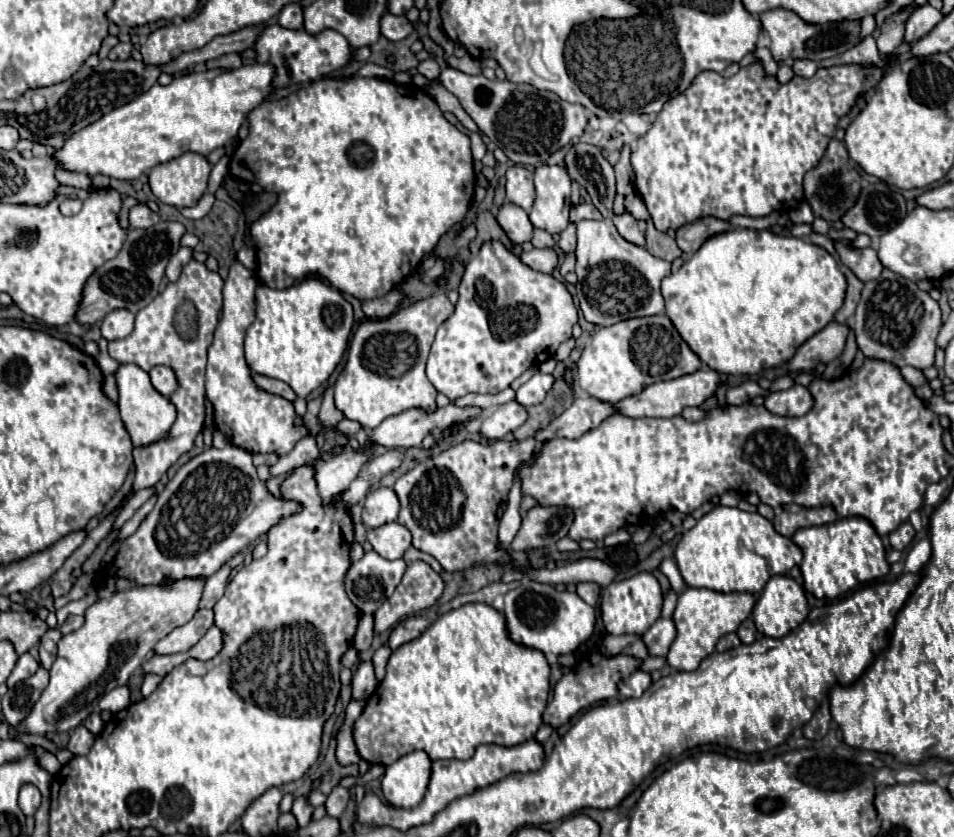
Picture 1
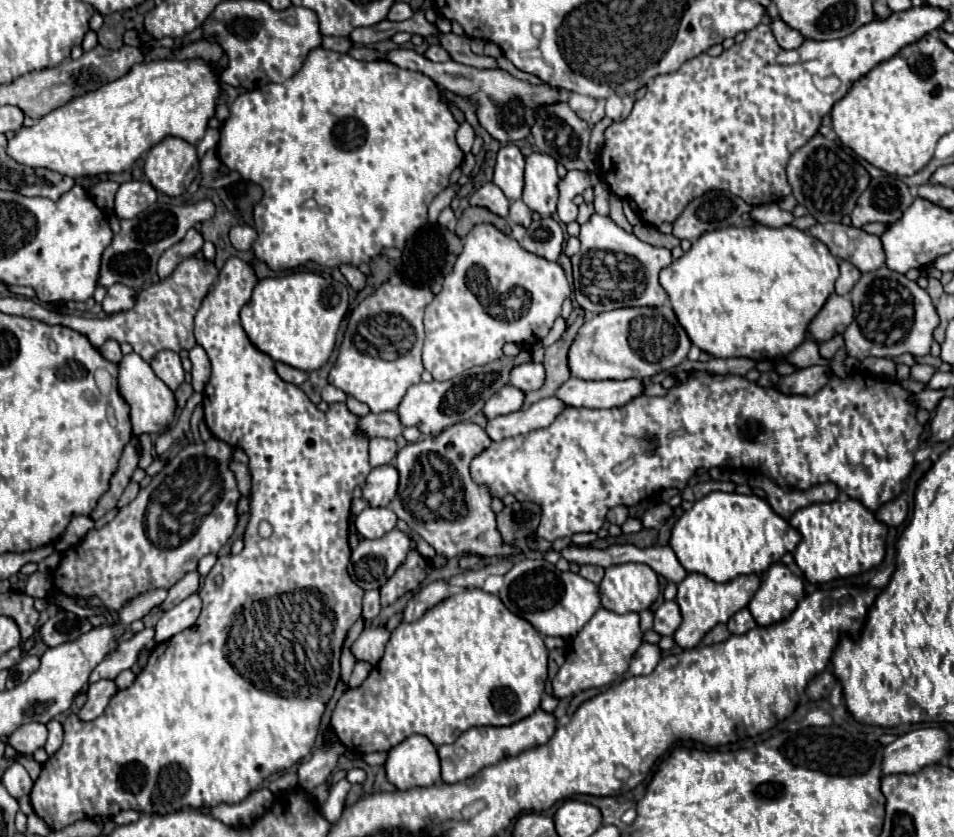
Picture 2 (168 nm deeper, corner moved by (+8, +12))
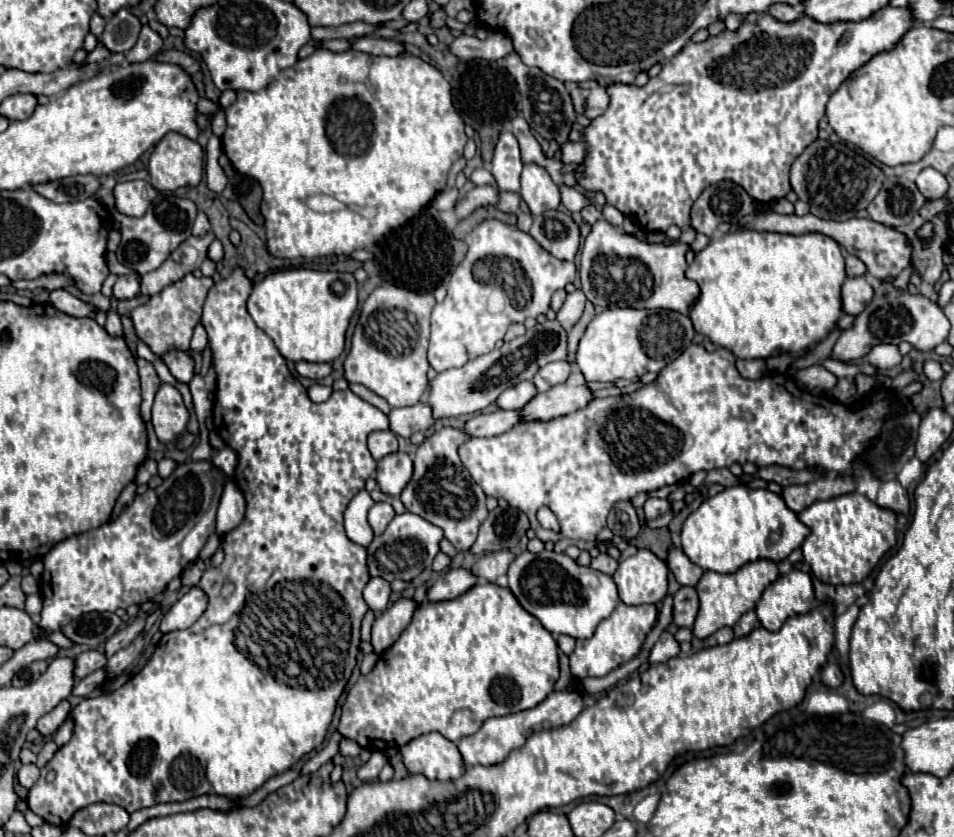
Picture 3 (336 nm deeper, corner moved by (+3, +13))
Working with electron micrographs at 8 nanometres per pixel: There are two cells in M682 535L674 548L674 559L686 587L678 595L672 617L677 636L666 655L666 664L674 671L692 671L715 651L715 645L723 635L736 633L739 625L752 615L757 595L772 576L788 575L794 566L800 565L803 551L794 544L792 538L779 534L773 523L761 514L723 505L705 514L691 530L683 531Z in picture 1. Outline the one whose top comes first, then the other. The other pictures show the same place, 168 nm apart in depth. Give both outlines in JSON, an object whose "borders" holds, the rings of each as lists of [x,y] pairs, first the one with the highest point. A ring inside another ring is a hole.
{"borders":[[[[718,505],[705,514],[691,528],[683,531],[682,538],[674,548],[674,559],[686,587],[709,588],[715,592],[750,592],[758,595],[772,576],[788,575],[794,566],[803,561],[803,551],[792,538],[775,530],[773,523],[757,512],[746,512],[737,507]]],[[[685,587],[678,595],[672,617],[677,636],[666,655],[668,666],[674,671],[692,671],[698,668],[706,656],[715,651],[723,635],[736,633],[739,625],[752,615],[756,595],[750,592],[715,592],[709,588]]]]}

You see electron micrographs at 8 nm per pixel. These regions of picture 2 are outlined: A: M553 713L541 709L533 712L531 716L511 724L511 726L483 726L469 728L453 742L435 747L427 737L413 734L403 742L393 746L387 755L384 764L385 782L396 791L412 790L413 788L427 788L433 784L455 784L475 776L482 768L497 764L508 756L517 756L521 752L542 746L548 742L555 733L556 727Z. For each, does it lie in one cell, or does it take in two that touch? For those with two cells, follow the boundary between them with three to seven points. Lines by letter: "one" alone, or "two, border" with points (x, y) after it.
A: two, border (437, 747), (440, 780), (442, 782)

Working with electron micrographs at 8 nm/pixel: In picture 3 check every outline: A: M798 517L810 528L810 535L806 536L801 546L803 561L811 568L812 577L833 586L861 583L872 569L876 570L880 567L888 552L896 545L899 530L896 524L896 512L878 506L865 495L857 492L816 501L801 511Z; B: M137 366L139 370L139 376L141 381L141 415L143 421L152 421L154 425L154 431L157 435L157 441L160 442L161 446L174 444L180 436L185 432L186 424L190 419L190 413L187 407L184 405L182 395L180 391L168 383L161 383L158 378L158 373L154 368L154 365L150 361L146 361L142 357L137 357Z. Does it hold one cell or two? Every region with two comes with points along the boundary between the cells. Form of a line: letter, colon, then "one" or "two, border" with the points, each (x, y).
A: one
B: two, border (161, 383), (154, 394), (154, 401), (150, 409), (151, 419)

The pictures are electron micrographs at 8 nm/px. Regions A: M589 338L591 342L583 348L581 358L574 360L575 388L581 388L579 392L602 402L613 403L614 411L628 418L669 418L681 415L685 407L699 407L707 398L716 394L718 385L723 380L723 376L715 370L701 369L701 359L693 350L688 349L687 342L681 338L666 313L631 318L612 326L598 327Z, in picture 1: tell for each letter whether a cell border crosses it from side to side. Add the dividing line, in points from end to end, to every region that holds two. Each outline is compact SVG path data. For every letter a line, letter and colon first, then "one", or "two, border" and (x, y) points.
A: two, border (700, 369), (673, 379), (654, 381), (639, 392), (626, 395), (613, 403)

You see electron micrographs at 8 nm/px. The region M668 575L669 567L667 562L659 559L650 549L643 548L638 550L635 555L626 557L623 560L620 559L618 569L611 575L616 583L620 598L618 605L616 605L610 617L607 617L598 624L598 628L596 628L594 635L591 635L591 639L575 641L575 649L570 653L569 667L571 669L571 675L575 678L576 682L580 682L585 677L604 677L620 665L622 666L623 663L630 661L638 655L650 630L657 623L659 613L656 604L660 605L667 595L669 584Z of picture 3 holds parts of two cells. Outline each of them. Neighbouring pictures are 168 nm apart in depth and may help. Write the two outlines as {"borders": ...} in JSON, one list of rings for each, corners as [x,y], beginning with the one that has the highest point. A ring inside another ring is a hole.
{"borders":[[[[640,549],[635,555],[619,561],[618,569],[611,577],[617,586],[618,596],[626,605],[638,606],[645,604],[660,605],[668,591],[669,567],[667,562],[659,559],[650,549]]],[[[620,600],[610,617],[598,624],[591,639],[575,641],[575,649],[569,656],[572,677],[575,678],[576,682],[580,682],[585,677],[604,677],[620,665],[622,666],[623,663],[636,657],[650,630],[657,623],[658,617],[656,604],[631,606]]]]}

